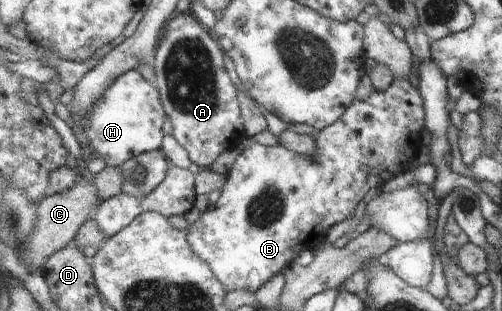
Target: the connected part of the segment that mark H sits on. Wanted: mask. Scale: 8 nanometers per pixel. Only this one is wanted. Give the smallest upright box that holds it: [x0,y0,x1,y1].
[83,69,165,167]

